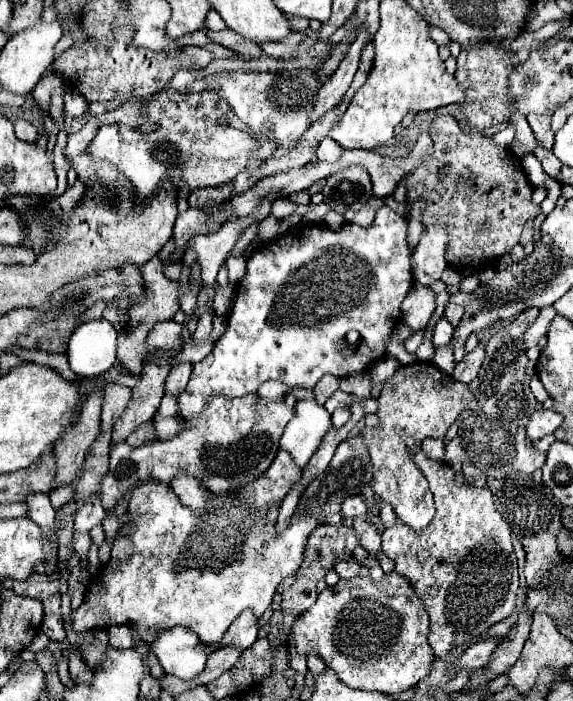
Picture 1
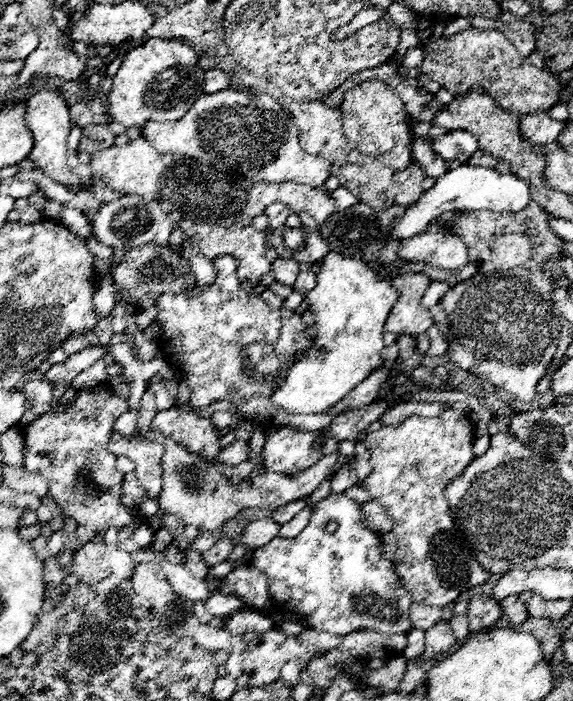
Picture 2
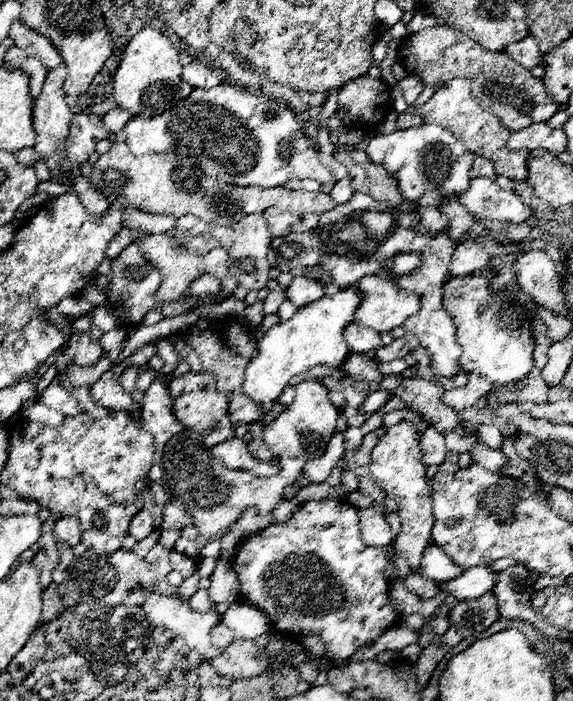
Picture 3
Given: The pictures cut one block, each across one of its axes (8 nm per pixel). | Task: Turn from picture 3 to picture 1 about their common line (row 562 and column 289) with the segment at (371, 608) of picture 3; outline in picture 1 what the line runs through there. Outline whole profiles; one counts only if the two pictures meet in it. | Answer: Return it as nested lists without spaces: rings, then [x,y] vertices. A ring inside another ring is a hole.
[[[384,206],[376,212],[376,218],[368,228],[346,222],[340,230],[332,232],[320,224],[304,224],[262,246],[264,250],[256,250],[246,262],[248,272],[238,284],[226,332],[218,338],[212,352],[202,362],[194,364],[190,382],[178,396],[178,416],[184,420],[194,418],[214,396],[244,396],[256,392],[258,386],[270,378],[292,388],[314,388],[324,374],[348,376],[338,344],[350,330],[360,332],[362,342],[370,350],[368,356],[360,358],[360,370],[384,356],[386,340],[400,320],[400,304],[414,282],[410,268],[412,248],[406,242],[406,228],[408,220]]]

